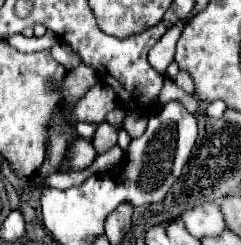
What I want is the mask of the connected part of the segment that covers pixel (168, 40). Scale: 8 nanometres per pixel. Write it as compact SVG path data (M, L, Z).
M178 21L176 25L172 25L172 29L168 29L168 33L164 33L164 37L152 47L152 51L148 55L148 61L158 73L166 73L166 67L174 61L176 41L178 41L186 23L188 21Z

